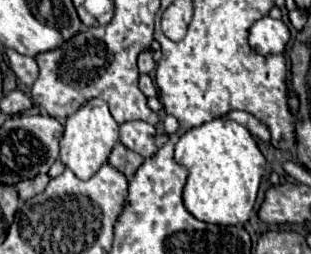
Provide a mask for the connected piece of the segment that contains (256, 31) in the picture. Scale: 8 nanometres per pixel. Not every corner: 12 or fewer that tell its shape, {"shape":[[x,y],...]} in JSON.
{"shape":[[263,17],[249,29],[249,45],[259,55],[283,53],[289,29]]}

